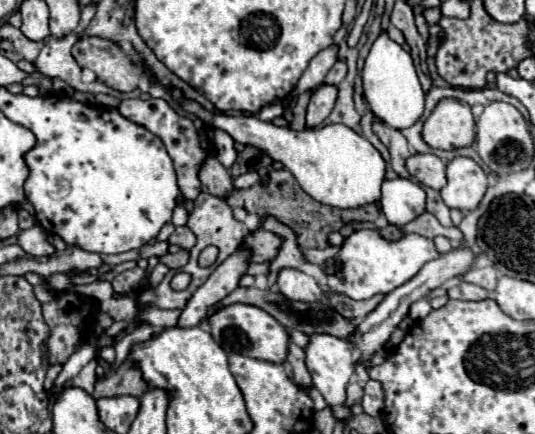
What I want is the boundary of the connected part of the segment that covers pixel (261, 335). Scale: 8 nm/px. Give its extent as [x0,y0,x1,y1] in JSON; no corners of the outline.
[208,303,290,363]

